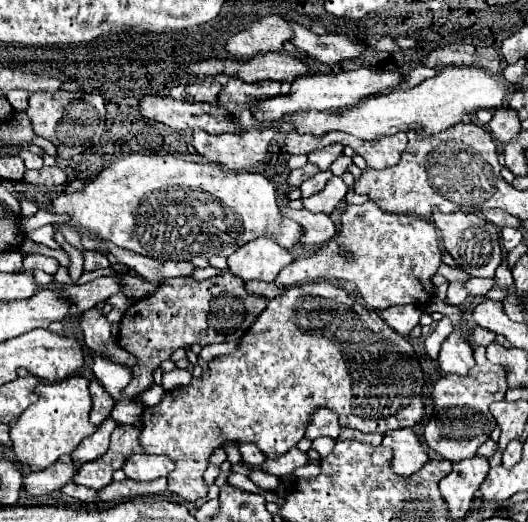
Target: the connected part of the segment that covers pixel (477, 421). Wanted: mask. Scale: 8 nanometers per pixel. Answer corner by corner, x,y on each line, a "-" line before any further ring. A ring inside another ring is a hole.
476,348
474,352
476,366
470,368
470,372
466,376
460,374
444,374
432,390
432,398
434,398
434,412
424,428
424,438
426,444
438,452
442,458
450,460
450,462
458,462
464,458
474,458
476,450
490,438
496,420
490,414
488,406
494,400
504,400
508,382
506,382
506,372
502,366
492,364
486,358
486,350
484,348

